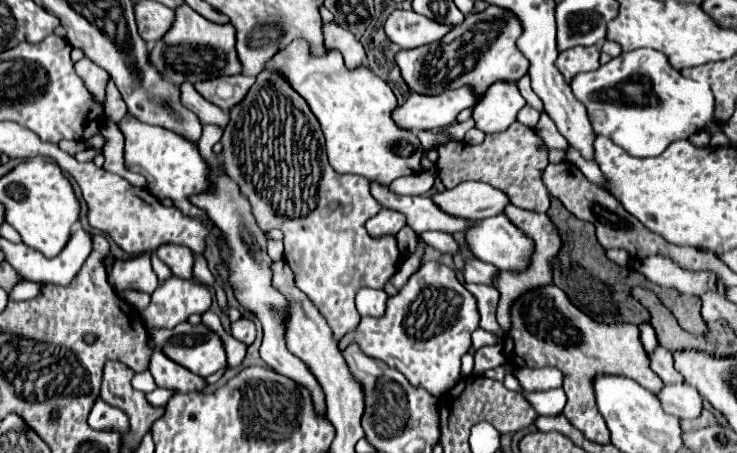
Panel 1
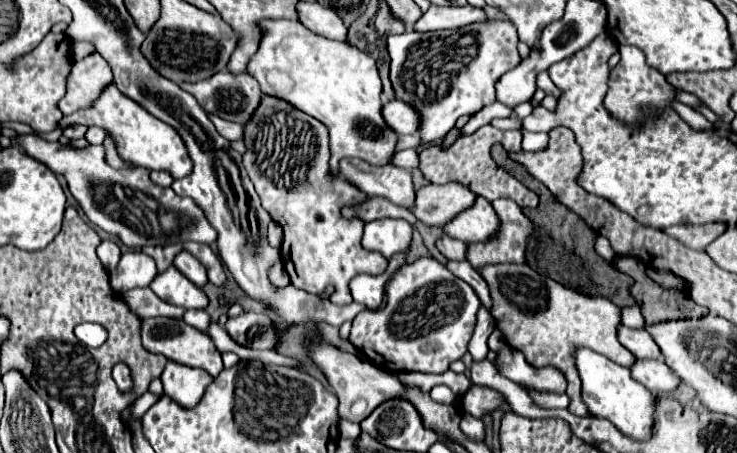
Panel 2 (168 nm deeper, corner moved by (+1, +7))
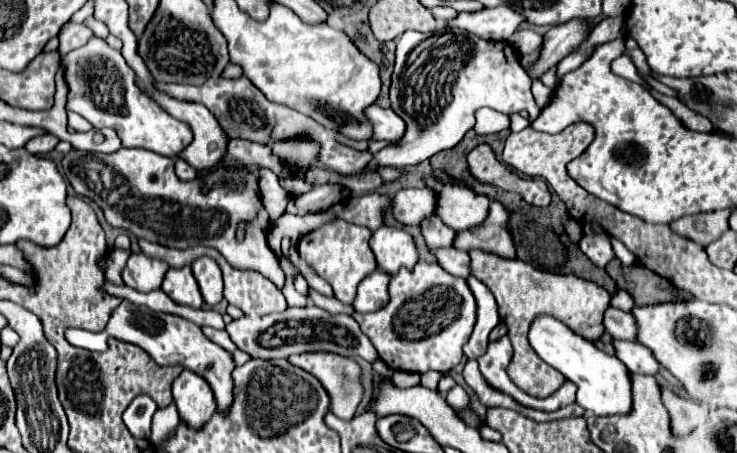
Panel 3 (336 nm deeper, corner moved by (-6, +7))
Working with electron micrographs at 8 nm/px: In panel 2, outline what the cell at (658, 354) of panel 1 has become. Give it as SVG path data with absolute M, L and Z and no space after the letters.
M619 325L619 341L621 345L625 345L635 357L641 359L661 359L661 349L657 349L657 343L653 341L653 337L649 337L649 333L637 331L637 329L629 329L625 325Z

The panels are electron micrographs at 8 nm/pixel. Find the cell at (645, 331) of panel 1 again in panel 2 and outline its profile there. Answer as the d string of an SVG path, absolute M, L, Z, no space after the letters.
M637 305L625 307L625 309L621 309L621 313L623 313L623 323L629 325L629 329L645 329L645 321L643 321Z

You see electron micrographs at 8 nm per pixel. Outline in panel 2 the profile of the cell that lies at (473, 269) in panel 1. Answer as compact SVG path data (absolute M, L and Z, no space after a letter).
M443 237L441 241L437 241L439 251L451 259L451 261L465 261L465 253L467 253L467 245L463 241L455 241L451 237Z

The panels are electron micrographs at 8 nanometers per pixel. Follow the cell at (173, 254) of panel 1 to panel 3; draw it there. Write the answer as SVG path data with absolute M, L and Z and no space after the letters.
M200 257L192 263L192 273L200 285L200 293L206 305L216 305L222 301L222 273L216 261L210 257Z

